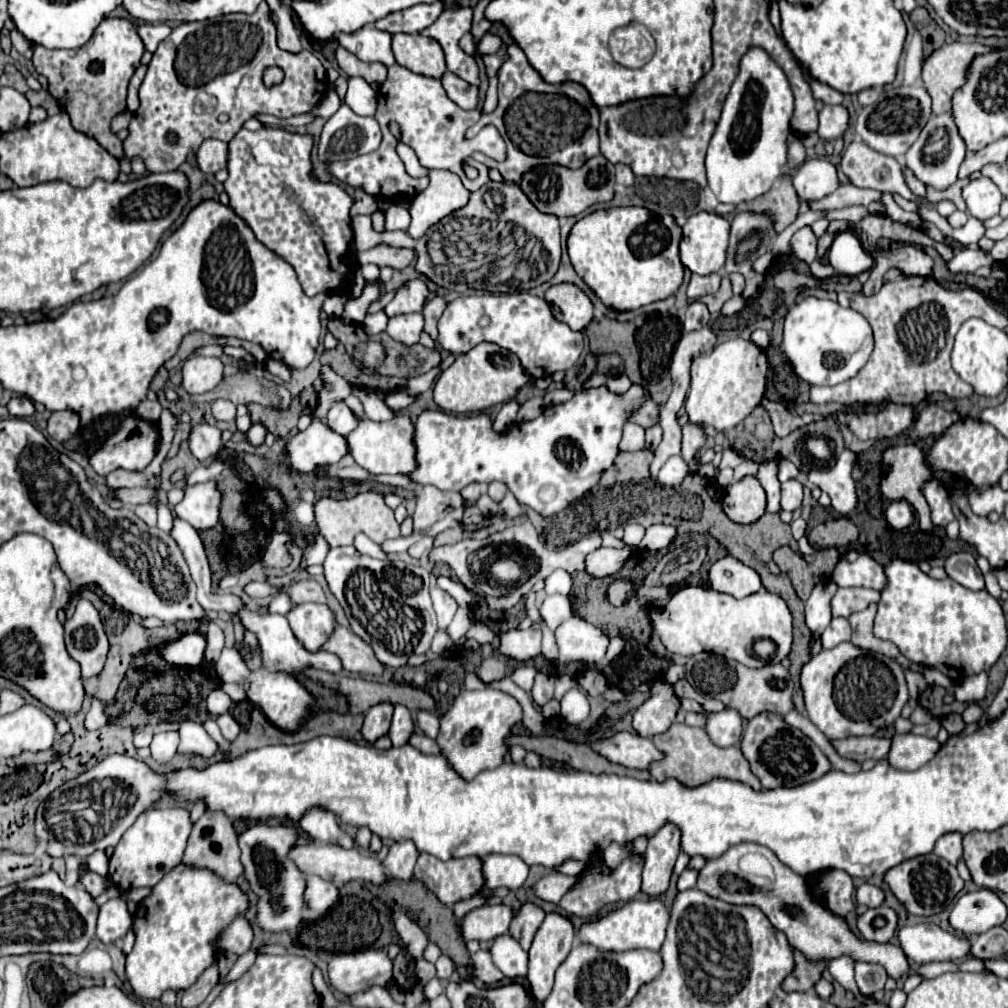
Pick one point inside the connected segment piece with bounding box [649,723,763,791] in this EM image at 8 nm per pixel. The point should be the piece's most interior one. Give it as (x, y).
(691, 757)

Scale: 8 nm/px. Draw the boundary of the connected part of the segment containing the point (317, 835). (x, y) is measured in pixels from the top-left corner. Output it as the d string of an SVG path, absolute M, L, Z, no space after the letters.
M311 807L311 809L301 817L299 827L301 827L313 841L337 843L337 845L341 845L341 847L353 847L353 839L339 829L335 813L323 809L323 807Z

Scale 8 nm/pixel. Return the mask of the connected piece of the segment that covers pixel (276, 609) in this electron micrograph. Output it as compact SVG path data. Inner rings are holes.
M284 593L274 597L268 605L268 612L270 614L283 614L286 615L292 607L290 597Z

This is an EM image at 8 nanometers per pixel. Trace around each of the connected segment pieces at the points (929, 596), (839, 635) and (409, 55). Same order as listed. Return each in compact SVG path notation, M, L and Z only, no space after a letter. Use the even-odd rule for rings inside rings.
M891 561L885 567L889 589L881 593L875 635L899 647L917 665L935 667L953 681L989 671L1007 647L1007 621L1001 605L987 591L971 591L953 579L931 579L915 563Z
M843 617L833 619L821 635L823 649L833 649L835 645L839 645L843 641L849 641L849 639L851 639L851 627L849 627L849 621L843 619Z
M421 33L393 35L393 53L397 63L413 73L441 79L447 71L445 53L441 45L435 39L425 37Z

